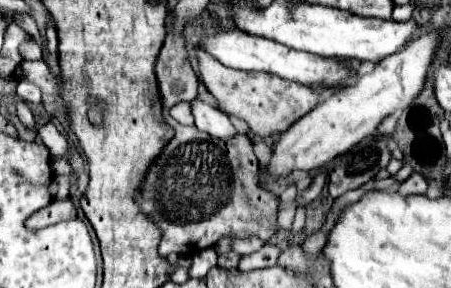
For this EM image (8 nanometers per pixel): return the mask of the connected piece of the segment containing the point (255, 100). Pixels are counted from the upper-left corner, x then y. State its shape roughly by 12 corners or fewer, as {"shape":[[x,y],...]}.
{"shape":[[197,49],[219,109],[267,137],[321,103],[273,73],[229,69]]}

